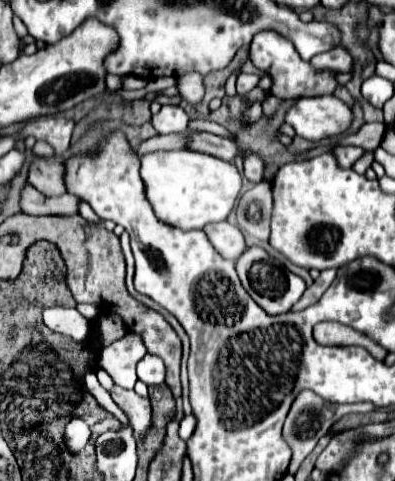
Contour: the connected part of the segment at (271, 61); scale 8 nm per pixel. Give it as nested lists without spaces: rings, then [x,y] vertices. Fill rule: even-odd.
[[[261,31],[253,37],[249,59],[253,65],[273,77],[271,94],[281,99],[296,99],[299,97],[314,97],[333,94],[337,81],[333,79],[331,71],[313,71],[309,63],[305,63],[297,49],[291,45],[289,39],[279,35],[277,31]]]

